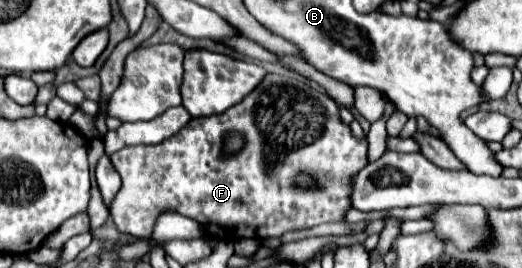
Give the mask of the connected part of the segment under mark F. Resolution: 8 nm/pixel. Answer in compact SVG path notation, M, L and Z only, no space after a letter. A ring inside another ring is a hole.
M267 74L261 80L261 84L251 94L247 94L239 104L231 106L223 114L193 118L189 122L189 126L185 126L185 130L179 130L173 138L167 138L161 144L155 144L155 146L141 146L141 144L139 146L127 146L127 148L115 152L111 156L111 162L113 162L115 170L121 174L121 178L123 178L121 192L115 196L115 200L111 204L115 226L123 234L137 236L137 238L151 238L153 226L155 226L155 218L159 218L165 210L171 210L171 212L179 212L181 216L187 216L191 220L197 220L205 228L205 232L209 236L219 238L219 240L225 240L225 238L231 238L231 240L241 240L241 238L267 240L267 238L279 238L279 236L283 236L289 230L313 228L313 226L325 224L325 222L345 222L345 214L347 214L347 210L351 210L351 206L349 206L349 178L353 178L353 174L357 174L357 170L363 170L363 166L367 164L367 142L365 140L355 140L351 136L349 126L345 126L341 122L341 118L339 118L339 106L333 102L333 98L329 98L325 94L325 90L321 90L321 86L317 86L315 82L311 84L309 80L305 80L305 78L297 76L297 74L283 74L283 76ZM229 134L239 134L245 140L243 148L233 152L233 154L225 152L225 138ZM301 174L309 174L317 182L317 186L299 186L299 176Z

